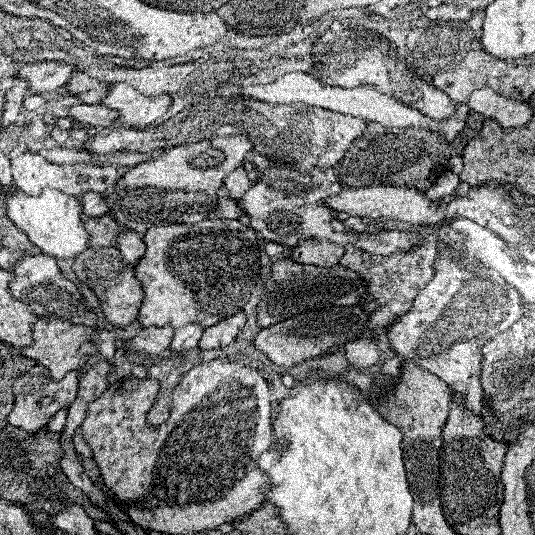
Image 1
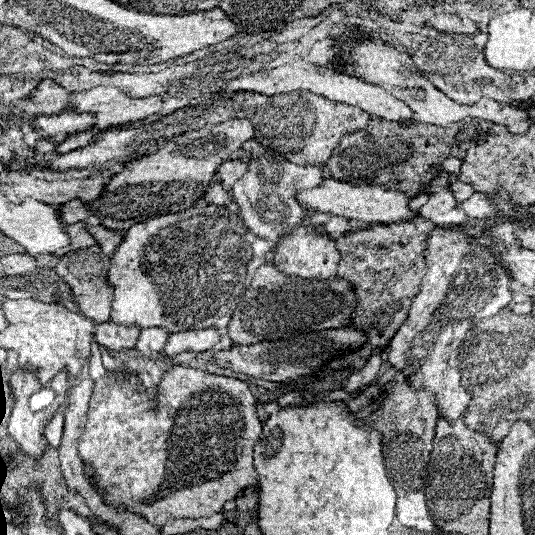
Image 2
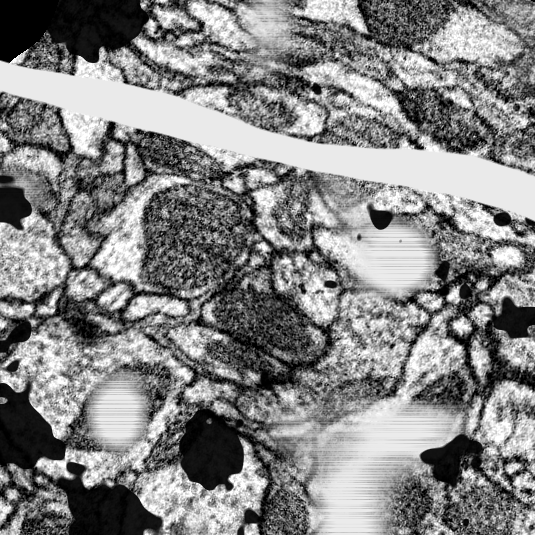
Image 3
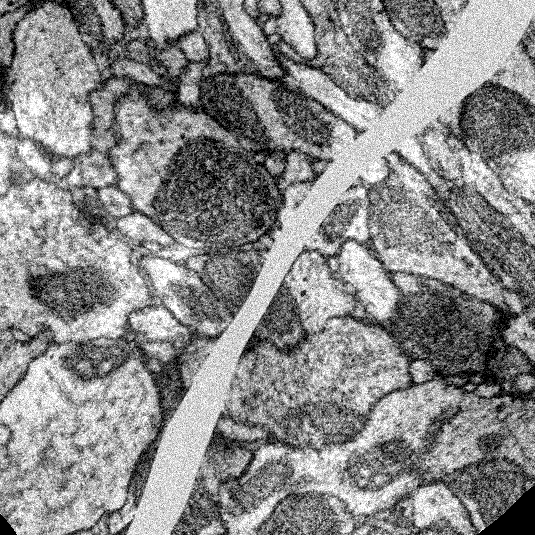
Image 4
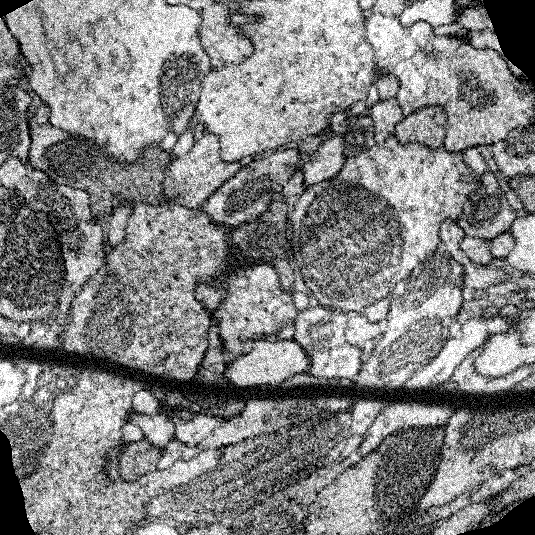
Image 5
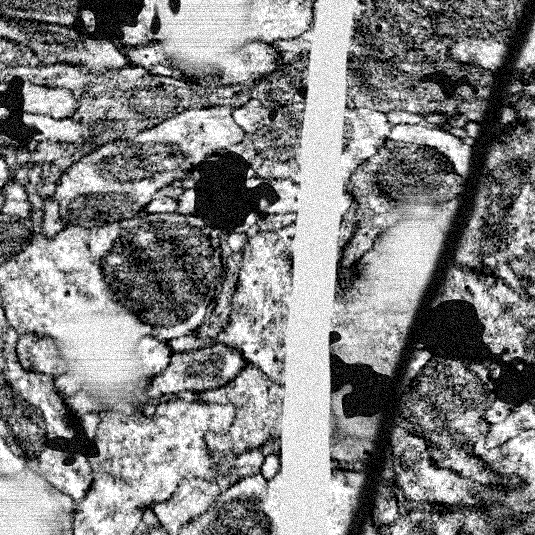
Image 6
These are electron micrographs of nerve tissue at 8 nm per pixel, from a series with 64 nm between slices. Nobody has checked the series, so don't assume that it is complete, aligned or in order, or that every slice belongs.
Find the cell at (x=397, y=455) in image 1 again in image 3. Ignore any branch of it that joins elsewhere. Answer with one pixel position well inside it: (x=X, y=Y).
(x=190, y=524)

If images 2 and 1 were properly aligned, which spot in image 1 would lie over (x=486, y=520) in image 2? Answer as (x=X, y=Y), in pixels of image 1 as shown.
(x=493, y=529)

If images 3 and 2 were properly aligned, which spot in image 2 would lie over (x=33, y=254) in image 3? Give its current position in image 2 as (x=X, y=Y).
(x=57, y=329)

